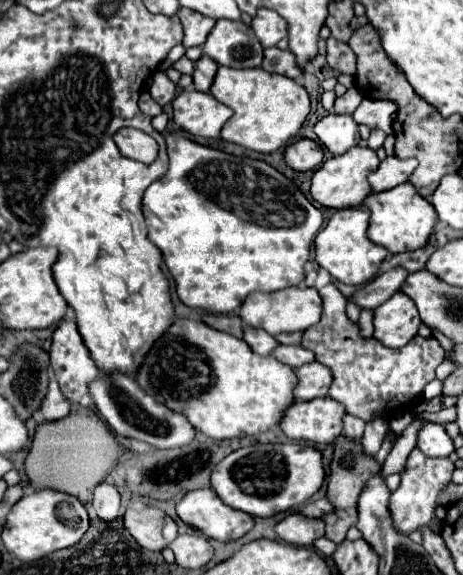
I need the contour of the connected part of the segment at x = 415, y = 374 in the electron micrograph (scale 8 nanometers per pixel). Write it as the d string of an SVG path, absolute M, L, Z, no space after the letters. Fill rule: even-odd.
M334 284L318 292L324 306L322 318L304 332L302 346L312 350L316 360L332 370L334 382L328 396L342 402L348 414L372 422L380 414L404 409L436 378L436 366L446 358L446 352L434 336L414 336L404 348L386 348L376 338L364 338L360 334L360 326L346 316L346 298Z

